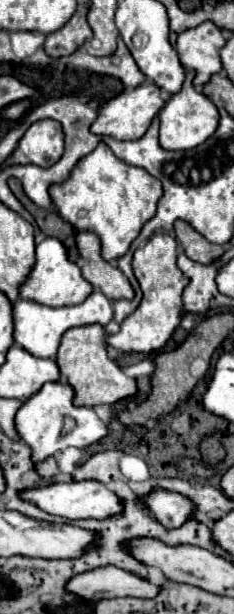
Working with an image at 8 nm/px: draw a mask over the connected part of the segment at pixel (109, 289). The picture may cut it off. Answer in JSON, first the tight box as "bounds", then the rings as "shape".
{"bounds":[77,232,135,300],"shape":[[[79,232],[77,234],[77,248],[81,254],[81,270],[83,278],[93,286],[99,288],[109,300],[131,300],[135,298],[135,290],[125,278],[125,274],[111,262],[101,258],[101,242],[99,236],[93,232]]]}

